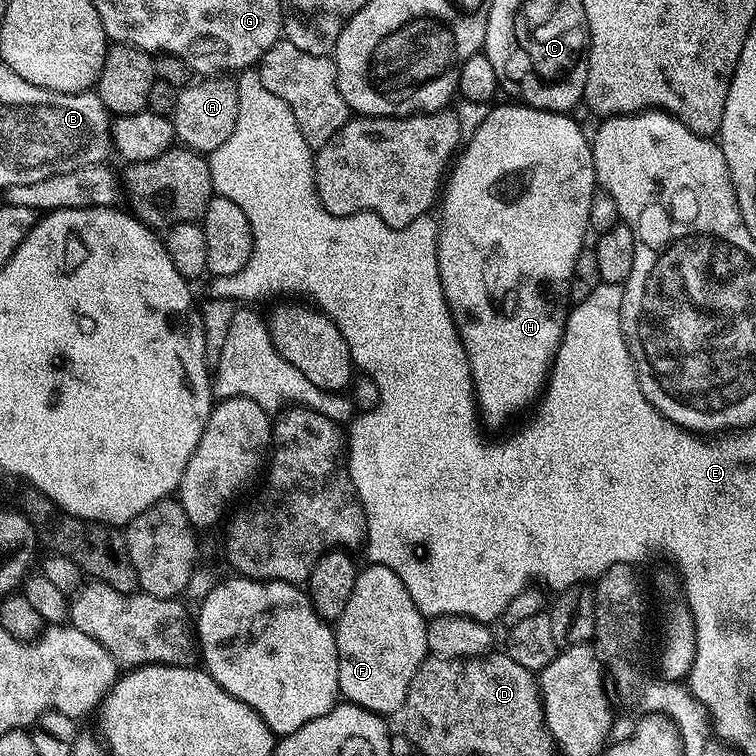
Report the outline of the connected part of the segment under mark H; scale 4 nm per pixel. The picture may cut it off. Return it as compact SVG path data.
M519 102L507 103L497 103L495 106L489 107L486 120L478 126L475 133L467 137L462 151L455 157L454 163L447 173L446 183L442 188L444 209L441 210L440 216L438 215L440 229L438 274L448 308L452 312L452 321L456 324L464 352L468 355L468 365L472 371L472 390L476 393L476 406L485 425L487 425L486 423L504 424L511 416L518 415L523 408L530 407L529 409L531 409L541 399L552 361L556 359L560 340L564 337L566 319L566 308L563 308L552 296L564 296L569 291L569 280L574 274L575 259L586 247L584 235L589 235L590 232L588 226L590 198L598 190L589 137L586 132L584 136L585 129L574 123L571 115L562 112L547 112L541 108L530 108Z

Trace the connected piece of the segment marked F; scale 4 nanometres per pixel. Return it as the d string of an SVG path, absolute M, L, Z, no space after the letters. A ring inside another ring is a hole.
M369 563L356 573L346 610L334 621L338 646L338 686L347 703L377 714L399 713L410 682L429 655L428 620L414 606L402 578L381 564Z

